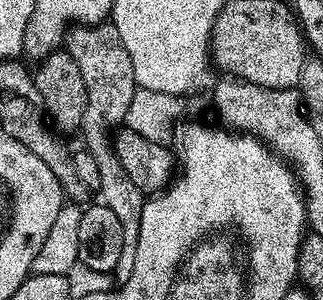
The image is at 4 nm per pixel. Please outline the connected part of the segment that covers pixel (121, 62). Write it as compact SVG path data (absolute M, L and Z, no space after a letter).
M103 21L89 25L74 25L67 30L64 40L64 50L76 61L80 68L80 77L84 77L84 93L86 94L86 112L82 118L80 128L81 134L86 134L85 148L90 150L92 157L96 157L96 166L100 168L100 185L96 188L101 202L106 204L116 218L120 220L120 226L124 228L124 250L120 253L120 261L116 261L116 269L112 272L113 278L119 284L126 283L128 277L132 277L132 269L136 269L136 245L140 237L140 217L142 216L142 205L144 193L136 185L132 185L132 177L124 173L124 165L116 157L112 144L111 132L119 125L125 124L126 114L129 105L132 104L132 97L136 84L132 73L132 57L128 57L128 49L124 49L124 41L120 41L120 33L116 33L116 25L113 21Z

